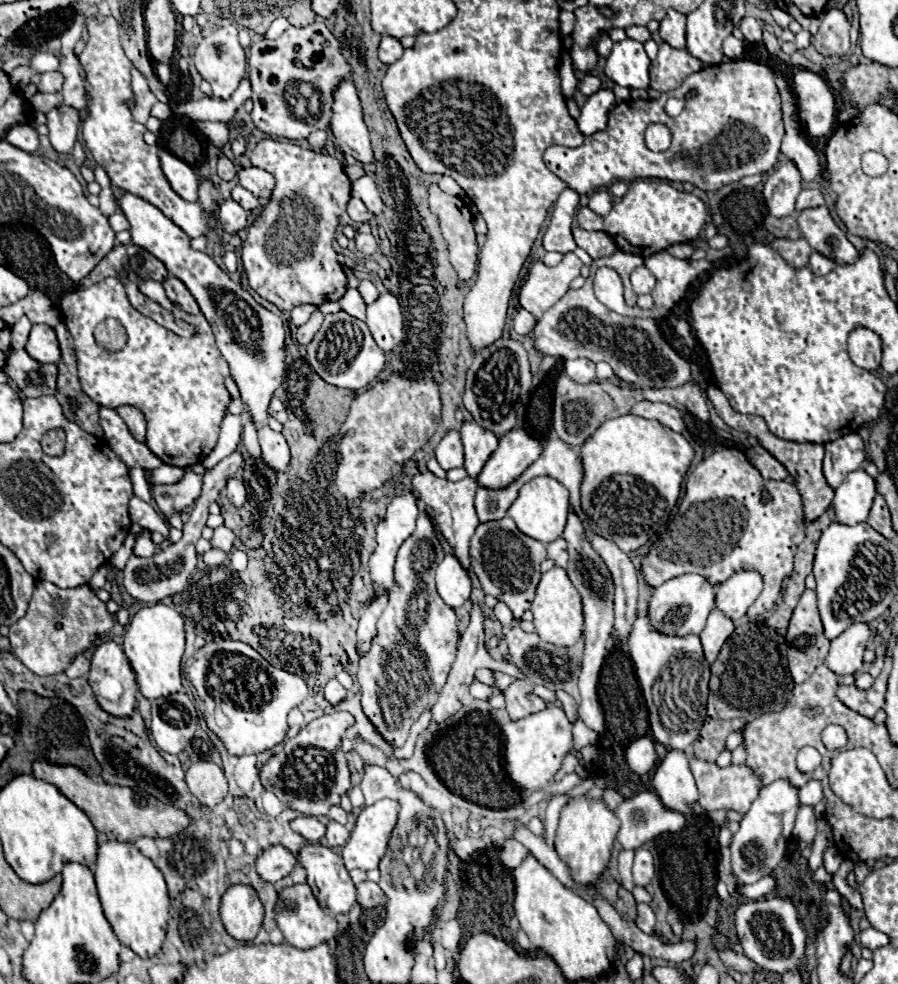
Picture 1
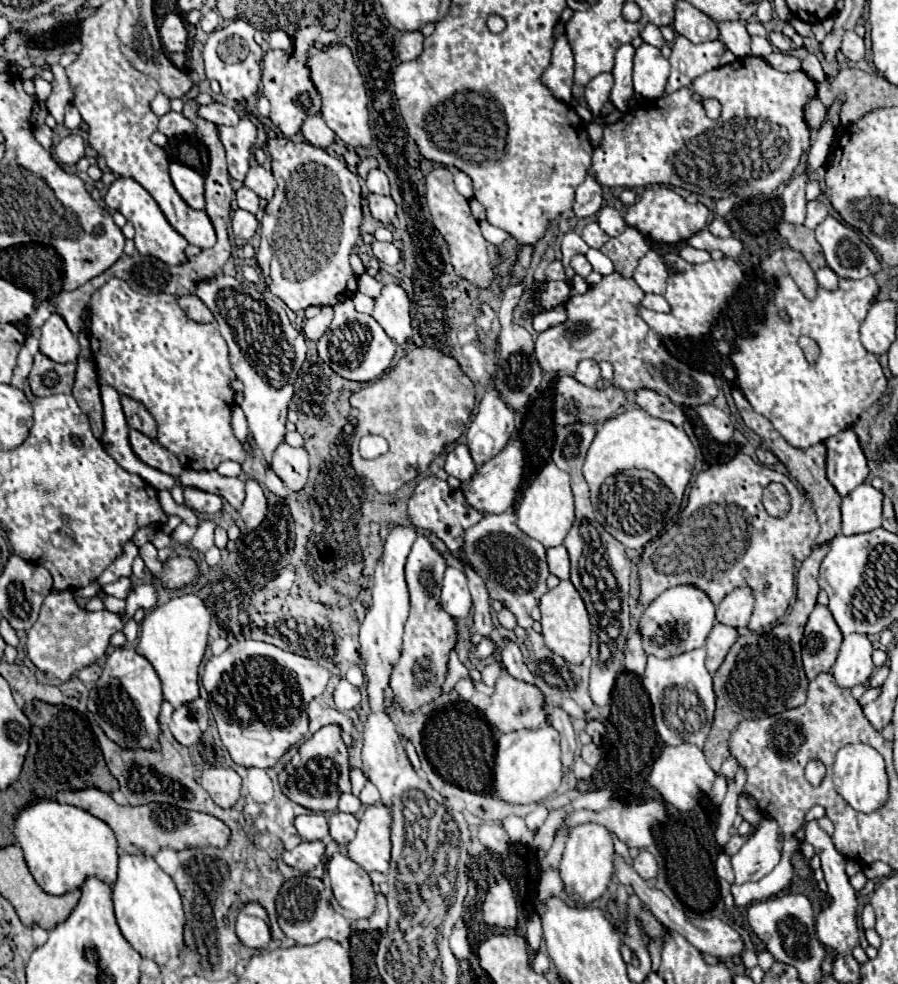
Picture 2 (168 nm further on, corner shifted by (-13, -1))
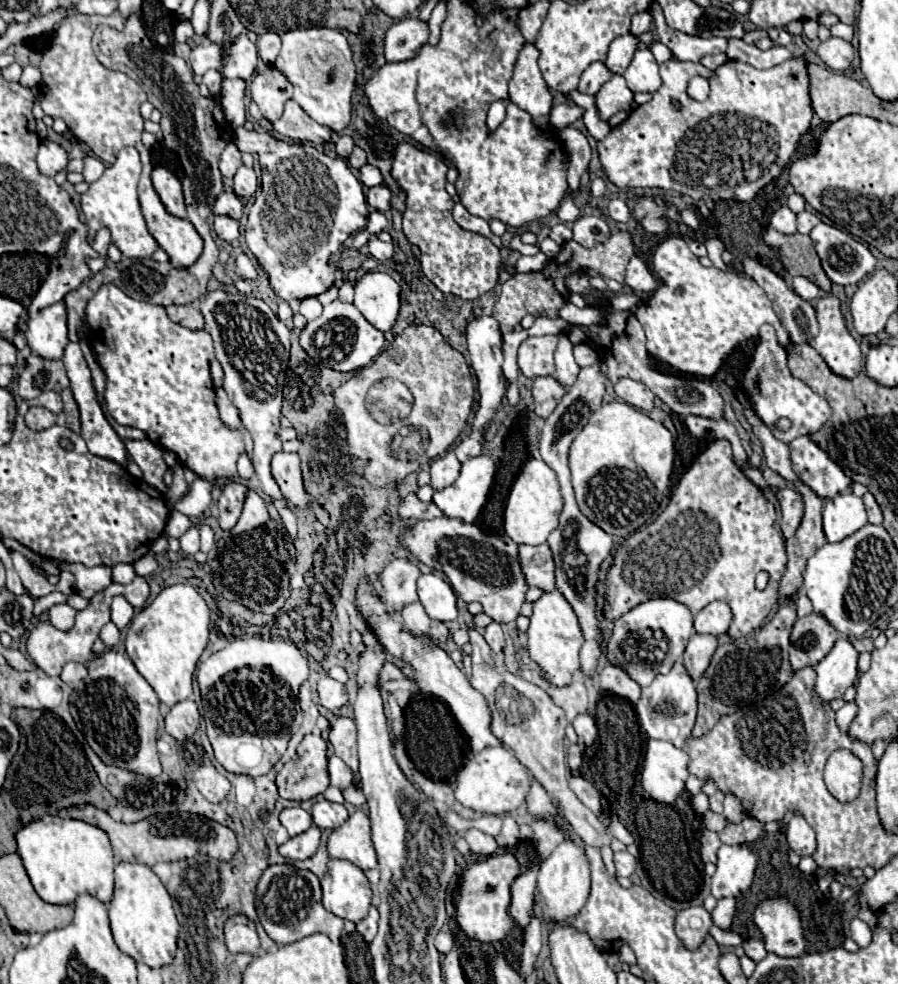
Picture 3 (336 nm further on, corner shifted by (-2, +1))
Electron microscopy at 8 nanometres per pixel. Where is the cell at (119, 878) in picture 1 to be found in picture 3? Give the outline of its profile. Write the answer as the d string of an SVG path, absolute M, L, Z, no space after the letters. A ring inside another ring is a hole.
M138 862L116 864L114 896L108 902L108 916L118 948L124 954L132 956L136 962L144 962L150 968L160 968L174 960L178 920L172 908L170 894L150 866Z

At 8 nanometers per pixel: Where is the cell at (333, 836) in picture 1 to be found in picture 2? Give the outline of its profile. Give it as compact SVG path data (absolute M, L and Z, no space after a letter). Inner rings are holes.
M335 812L329 816L329 834L339 844L349 844L357 832L357 818L347 812Z

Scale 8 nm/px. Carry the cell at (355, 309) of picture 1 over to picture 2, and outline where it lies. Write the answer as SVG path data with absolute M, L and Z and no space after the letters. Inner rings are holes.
M355 292L353 302L355 302L355 308L357 308L359 312L367 312L367 314L369 314L369 312L373 310L373 298L369 298L369 296L361 294L361 292Z

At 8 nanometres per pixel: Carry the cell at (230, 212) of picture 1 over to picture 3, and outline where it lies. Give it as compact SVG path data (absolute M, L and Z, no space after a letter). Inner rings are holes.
M216 216L214 232L226 242L234 242L240 236L240 222L230 216Z

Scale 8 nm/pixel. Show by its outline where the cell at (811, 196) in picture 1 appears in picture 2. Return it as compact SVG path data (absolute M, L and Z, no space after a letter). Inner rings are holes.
M819 200L815 202L807 202L807 218L805 218L805 226L807 228L817 228L825 218L827 218L827 206Z

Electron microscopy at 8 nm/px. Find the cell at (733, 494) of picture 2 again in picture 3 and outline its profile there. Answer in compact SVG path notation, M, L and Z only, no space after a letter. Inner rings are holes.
M712 440L712 442L708 444L708 448L706 448L706 450L698 456L698 460L692 464L692 468L680 478L680 482L678 482L678 486L676 486L676 490L674 490L674 494L672 494L670 504L666 506L666 510L664 510L652 524L646 524L646 526L642 526L640 530L636 530L636 532L634 532L630 538L626 538L626 540L622 542L622 546L618 548L618 552L616 552L616 556L614 556L614 564L612 564L612 568L610 568L610 572L608 572L608 578L606 578L606 582L604 582L604 586L606 586L606 608L604 608L604 618L616 620L616 618L620 618L624 612L628 612L630 608L634 608L634 606L638 606L640 602L646 602L646 600L650 600L650 598L674 598L674 600L686 604L686 606L692 610L692 614L698 614L700 608L704 608L704 606L706 606L708 602L712 602L712 600L724 600L724 602L730 604L732 614L734 614L732 624L730 624L730 630L728 630L730 638L736 640L736 638L748 636L752 630L756 630L756 628L762 626L762 622L768 618L768 614L772 612L772 608L778 604L778 584L780 584L780 578L782 578L782 574L784 574L784 570L786 570L784 540L780 538L780 534L778 534L778 530L774 528L774 524L776 524L776 508L774 508L774 504L764 496L764 492L762 492L756 484L752 484L752 482L736 468L736 464L734 464L734 460L732 460L730 444L728 444L726 440ZM760 570L766 570L766 572L770 574L770 582L768 582L768 586L766 586L764 592L756 592L756 588L754 588L754 578L756 578L756 574L758 574Z

